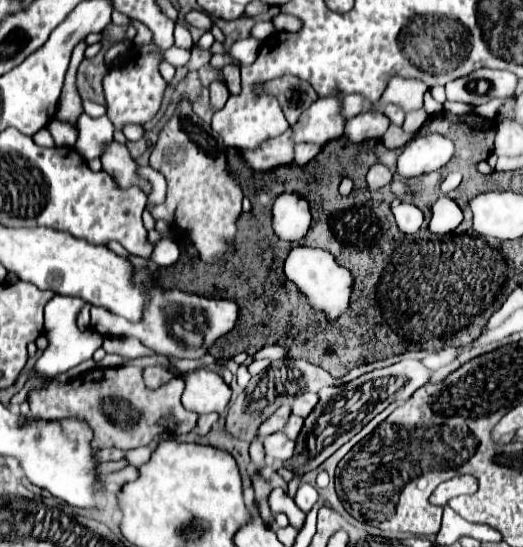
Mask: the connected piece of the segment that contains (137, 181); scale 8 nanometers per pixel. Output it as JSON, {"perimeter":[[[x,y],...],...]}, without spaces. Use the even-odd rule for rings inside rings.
{"perimeter":[[[112,142],[106,148],[106,152],[102,154],[102,168],[118,182],[122,190],[130,186],[138,186],[144,194],[152,192],[150,182],[138,174],[138,162],[130,156],[128,148],[122,144]]]}

